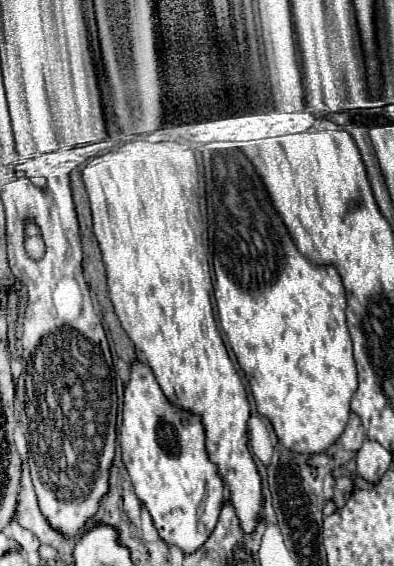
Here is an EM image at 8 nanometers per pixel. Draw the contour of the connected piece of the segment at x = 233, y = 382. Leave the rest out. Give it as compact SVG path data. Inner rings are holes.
M130 141L116 151L108 151L88 161L82 169L82 179L90 199L94 235L102 251L110 299L116 315L136 351L144 353L144 361L152 367L164 395L174 405L202 417L210 461L218 465L222 481L230 485L230 501L236 507L242 531L252 533L262 509L262 479L258 475L254 457L248 451L250 405L246 399L246 389L228 357L212 313L212 281L206 249L202 245L198 167L194 151L176 141Z

